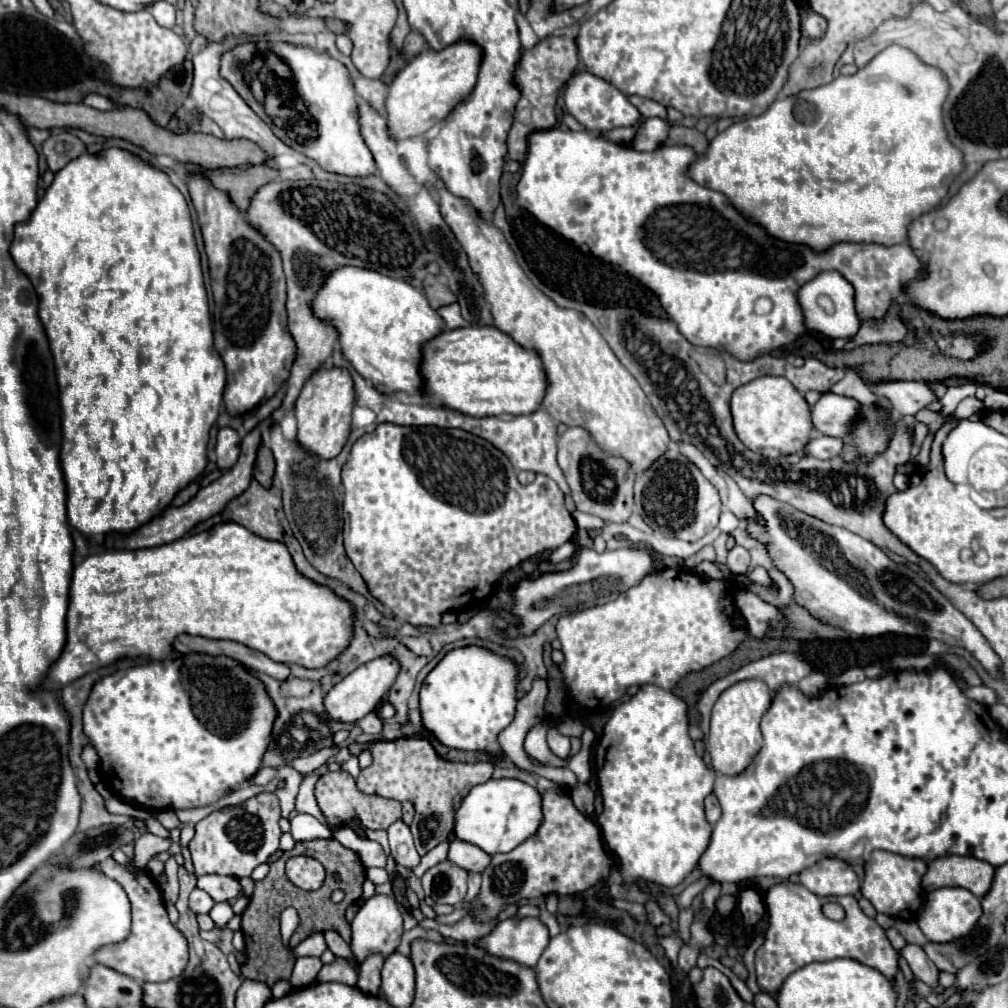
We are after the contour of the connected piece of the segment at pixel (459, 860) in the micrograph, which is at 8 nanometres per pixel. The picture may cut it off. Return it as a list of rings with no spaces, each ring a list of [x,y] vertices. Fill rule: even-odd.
[[[457,839],[449,845],[447,861],[465,869],[467,873],[481,873],[489,865],[489,855],[485,855],[479,847],[473,847],[471,843],[461,843]]]

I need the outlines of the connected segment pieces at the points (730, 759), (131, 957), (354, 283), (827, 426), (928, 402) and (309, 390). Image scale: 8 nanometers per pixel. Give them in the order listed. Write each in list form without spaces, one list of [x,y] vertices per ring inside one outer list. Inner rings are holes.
[[[747,679],[741,683],[735,683],[733,687],[725,689],[721,697],[717,699],[713,713],[711,713],[711,731],[709,731],[709,741],[707,749],[711,753],[711,763],[713,769],[719,775],[741,775],[749,763],[757,757],[761,751],[761,729],[759,723],[763,715],[767,713],[771,705],[769,689],[763,681]]]
[[[145,831],[133,843],[133,857],[129,859],[127,865],[117,863],[113,857],[95,865],[97,871],[101,871],[109,879],[117,881],[125,889],[125,893],[131,901],[133,925],[131,925],[131,933],[127,939],[123,939],[121,943],[103,945],[101,949],[97,949],[93,953],[93,959],[105,967],[115,969],[117,973],[123,973],[123,975],[135,979],[137,983],[173,979],[173,977],[181,975],[181,971],[185,969],[185,963],[187,963],[185,937],[177,931],[175,925],[171,925],[167,911],[165,911],[165,905],[163,905],[159,883],[155,883],[153,877],[149,877],[149,873],[147,873],[149,859],[161,851],[167,851],[169,847],[171,847],[171,839],[163,839],[163,837],[151,835],[149,831]]]
[[[341,267],[327,275],[309,307],[317,319],[331,325],[339,333],[343,357],[363,379],[371,381],[377,391],[419,393],[421,345],[443,331],[441,317],[429,307],[419,289],[379,271]]]
[[[831,391],[823,393],[819,401],[811,407],[811,419],[815,431],[831,437],[843,437],[849,431],[849,419],[857,415],[857,407],[861,407],[855,399],[835,395]]]
[[[889,381],[877,383],[877,393],[889,399],[889,403],[903,415],[917,415],[921,409],[941,411],[941,401],[927,383],[917,381]]]
[[[321,367],[319,371],[315,371],[311,375],[311,379],[305,383],[305,387],[295,403],[297,443],[305,451],[309,451],[321,459],[337,457],[349,435],[353,405],[355,405],[355,391],[353,391],[353,379],[347,369]],[[313,381],[317,381],[317,383],[313,383]]]

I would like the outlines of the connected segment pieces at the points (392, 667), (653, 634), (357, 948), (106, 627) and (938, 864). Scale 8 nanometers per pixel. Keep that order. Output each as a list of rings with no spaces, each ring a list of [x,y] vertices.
[[[379,657],[373,659],[365,665],[361,665],[359,669],[355,669],[353,673],[349,673],[345,679],[341,679],[323,699],[325,705],[325,713],[339,723],[355,723],[359,719],[363,719],[367,713],[371,713],[375,709],[375,705],[383,699],[383,695],[387,693],[387,689],[393,685],[395,677],[399,673],[399,663],[393,657]]]
[[[663,569],[649,573],[637,585],[623,591],[617,599],[589,607],[571,615],[563,615],[557,623],[557,637],[563,645],[565,663],[561,671],[565,673],[565,683],[569,687],[569,697],[583,709],[605,707],[615,701],[617,691],[625,691],[631,685],[657,685],[661,689],[673,689],[675,683],[691,671],[701,671],[715,661],[731,655],[739,641],[747,635],[745,627],[735,627],[731,615],[735,613],[735,595],[739,587],[723,583],[723,579],[703,579],[701,575],[679,569]]]
[[[373,895],[369,901],[365,901],[361,905],[359,913],[355,915],[355,919],[351,923],[351,943],[349,943],[351,959],[347,959],[347,961],[355,967],[373,953],[379,953],[381,957],[389,957],[397,949],[401,935],[403,935],[403,917],[401,917],[395,901],[385,895]]]
[[[221,523],[215,525],[213,529],[205,531],[205,533],[197,533],[197,535],[187,535],[181,537],[173,543],[167,543],[165,547],[149,547],[149,549],[137,549],[137,551],[125,551],[125,549],[105,549],[105,551],[97,551],[93,555],[89,555],[83,563],[75,565],[73,569],[73,577],[71,577],[71,589],[69,589],[69,611],[67,611],[67,643],[65,649],[61,653],[61,657],[53,663],[47,681],[43,683],[43,687],[47,689],[61,689],[65,687],[65,683],[71,683],[73,679],[83,677],[89,671],[97,671],[101,667],[109,667],[113,663],[117,663],[119,659],[151,659],[151,661],[163,661],[173,653],[173,641],[175,637],[187,633],[187,635],[199,635],[205,639],[229,639],[229,641],[237,641],[247,645],[249,649],[261,651],[267,657],[271,657],[273,661],[279,663],[297,663],[309,669],[317,669],[317,667],[325,667],[325,663],[329,663],[329,659],[335,659],[347,645],[351,639],[351,615],[353,615],[353,607],[339,599],[337,595],[333,595],[327,587],[315,585],[313,581],[305,579],[295,567],[293,567],[293,559],[287,551],[287,547],[283,543],[277,541],[267,541],[261,539],[257,535],[253,535],[251,531],[247,531],[243,525],[239,523]]]
[[[945,855],[927,863],[927,873],[923,875],[921,887],[925,893],[939,887],[963,887],[969,889],[973,895],[981,897],[989,889],[993,873],[995,867],[981,859],[969,855]]]

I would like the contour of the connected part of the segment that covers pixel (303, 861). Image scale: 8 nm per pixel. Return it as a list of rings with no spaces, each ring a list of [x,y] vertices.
[[[293,857],[287,861],[287,877],[291,879],[293,885],[313,891],[319,889],[323,879],[325,879],[325,869],[319,861],[309,859],[309,857]]]

